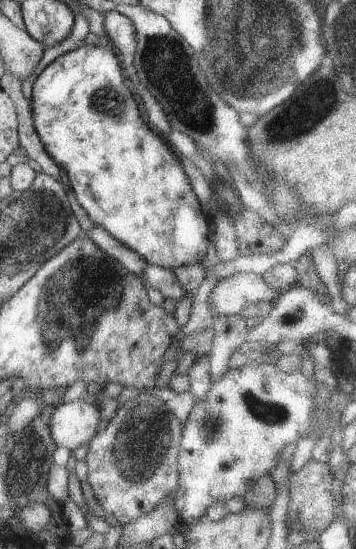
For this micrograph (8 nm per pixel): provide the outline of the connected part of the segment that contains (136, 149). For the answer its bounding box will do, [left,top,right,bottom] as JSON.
[31,44,210,271]

